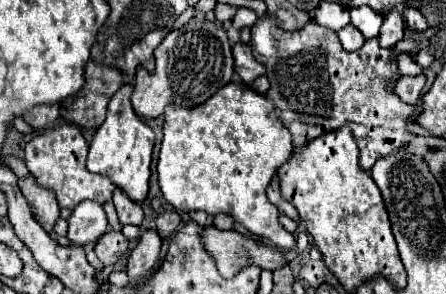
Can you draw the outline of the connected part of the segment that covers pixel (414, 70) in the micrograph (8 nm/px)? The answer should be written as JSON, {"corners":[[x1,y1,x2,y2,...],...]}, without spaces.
{"corners":[[402,53,397,58,398,69,401,75,416,76,422,72,422,68,407,53]]}

